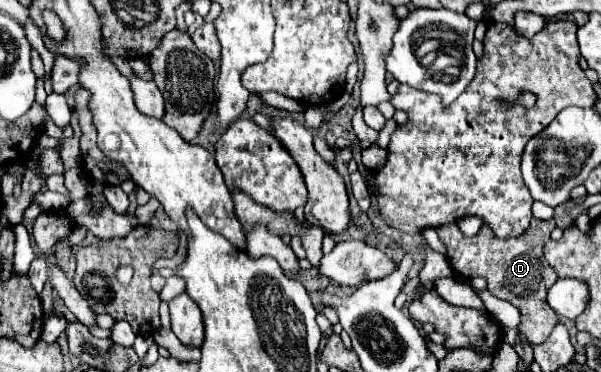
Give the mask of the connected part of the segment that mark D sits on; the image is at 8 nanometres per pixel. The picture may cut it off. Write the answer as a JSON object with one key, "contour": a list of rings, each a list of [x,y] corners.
{"contour":[[[532,218],[530,228],[524,234],[520,234],[520,238],[510,238],[510,240],[494,238],[494,234],[490,234],[490,230],[486,230],[486,226],[482,226],[480,232],[472,238],[462,236],[456,224],[440,226],[436,232],[438,232],[438,238],[442,240],[442,244],[446,246],[446,258],[450,262],[450,266],[454,268],[454,272],[462,274],[464,278],[466,276],[486,278],[488,290],[496,298],[508,300],[520,308],[522,324],[518,326],[518,330],[524,332],[532,344],[542,344],[542,342],[546,342],[546,338],[558,324],[558,316],[548,306],[548,300],[546,300],[548,288],[558,280],[558,276],[542,252],[544,244],[550,240],[550,234],[554,228],[556,228],[554,220],[542,222],[542,220]]]}

